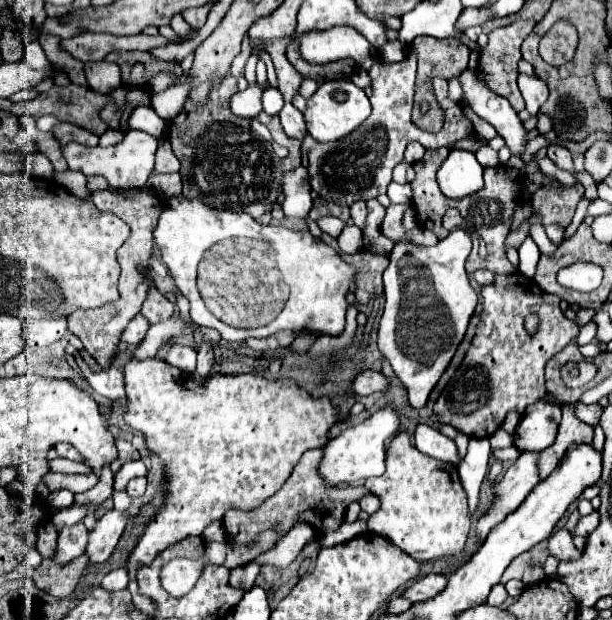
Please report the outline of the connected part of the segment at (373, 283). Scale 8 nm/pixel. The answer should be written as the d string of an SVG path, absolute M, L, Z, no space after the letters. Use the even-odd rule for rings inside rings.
M323 234L321 240L323 240L325 244L329 244L331 248L335 248L337 254L339 254L343 260L347 260L347 262L359 272L359 276L357 276L357 280L355 280L355 296L357 296L357 302L367 304L373 296L381 296L381 292L383 292L381 274L383 274L383 270L385 270L387 264L389 264L389 258L387 258L387 256L371 254L371 252L367 252L367 250L361 250L361 252L349 256L349 254L343 254L343 252L339 250L335 238Z

